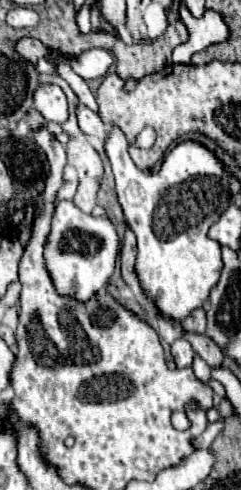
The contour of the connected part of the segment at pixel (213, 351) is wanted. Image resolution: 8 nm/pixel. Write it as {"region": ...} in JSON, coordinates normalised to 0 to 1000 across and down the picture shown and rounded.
{"region":[[[805,678],[772,682],[763,690],[797,702],[805,718],[813,718],[871,751],[913,751],[913,747],[921,747],[929,727],[921,727],[913,710],[896,706],[896,698],[888,698],[880,690],[863,690],[863,686],[846,686],[846,682],[805,682]]]}

